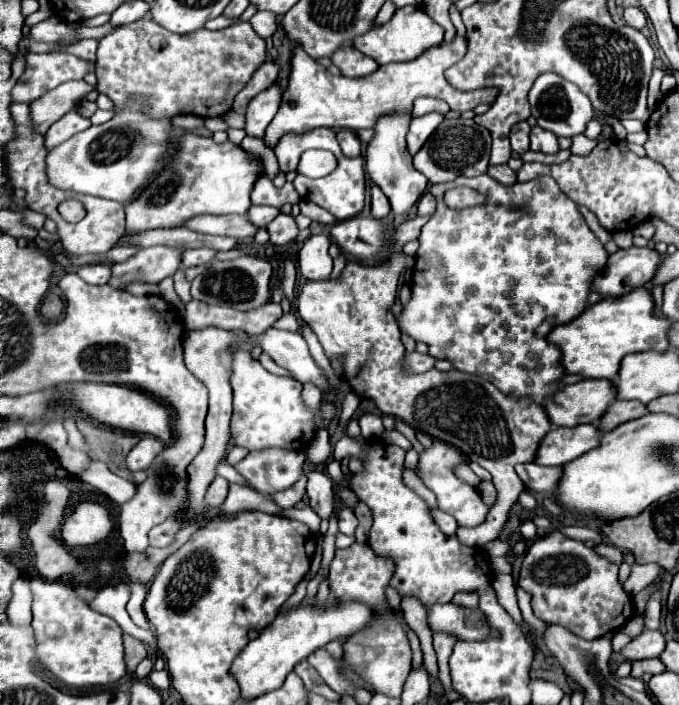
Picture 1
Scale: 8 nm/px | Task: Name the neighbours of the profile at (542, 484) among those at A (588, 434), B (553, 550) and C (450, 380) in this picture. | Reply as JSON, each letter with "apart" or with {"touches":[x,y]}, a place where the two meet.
{"A":{"touches":[547,465]},"B":"apart","C":{"touches":[516,472]}}

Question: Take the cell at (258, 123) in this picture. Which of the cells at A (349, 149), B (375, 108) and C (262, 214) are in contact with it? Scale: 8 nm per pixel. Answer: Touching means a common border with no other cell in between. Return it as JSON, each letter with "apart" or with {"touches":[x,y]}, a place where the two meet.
{"A":"apart","B":{"touches":[276,112]},"C":"apart"}

